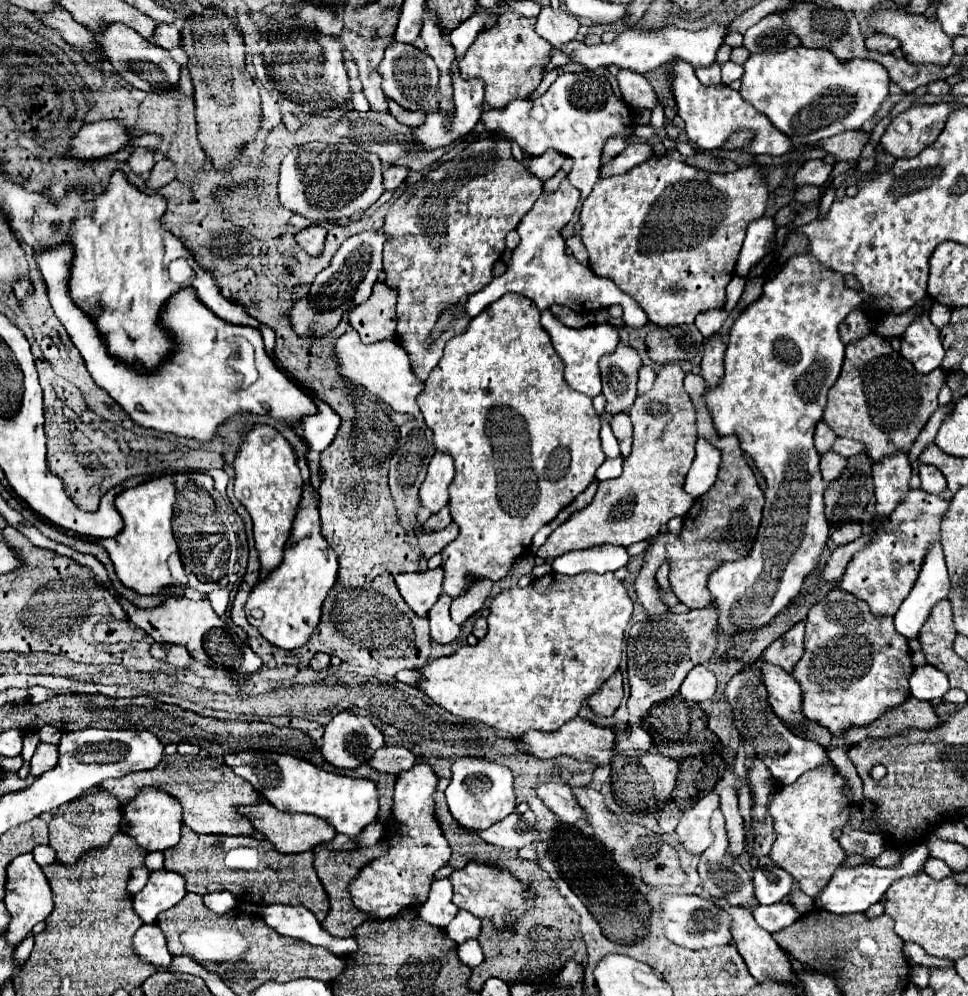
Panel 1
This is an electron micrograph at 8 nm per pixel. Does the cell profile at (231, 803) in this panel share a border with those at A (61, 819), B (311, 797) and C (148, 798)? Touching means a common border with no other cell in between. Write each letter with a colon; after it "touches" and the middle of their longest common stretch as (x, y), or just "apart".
A: touches (113, 794)
B: touches (243, 778)
C: touches (166, 793)

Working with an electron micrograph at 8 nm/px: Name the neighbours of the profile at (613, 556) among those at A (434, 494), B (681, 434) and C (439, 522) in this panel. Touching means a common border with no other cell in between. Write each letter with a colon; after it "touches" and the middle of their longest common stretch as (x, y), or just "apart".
A: apart
B: touches (590, 547)
C: apart

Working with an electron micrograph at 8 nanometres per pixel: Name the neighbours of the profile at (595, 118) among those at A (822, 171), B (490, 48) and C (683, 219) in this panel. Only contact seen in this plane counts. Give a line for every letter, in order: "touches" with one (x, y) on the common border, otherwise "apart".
A: apart
B: touches (508, 103)
C: touches (592, 189)

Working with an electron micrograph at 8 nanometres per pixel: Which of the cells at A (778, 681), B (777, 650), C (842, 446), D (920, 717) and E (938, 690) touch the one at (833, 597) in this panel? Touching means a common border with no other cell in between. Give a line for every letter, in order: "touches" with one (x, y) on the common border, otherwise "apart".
A: touches (801, 693)
B: touches (803, 646)
C: apart
D: touches (870, 722)
E: touches (908, 681)

